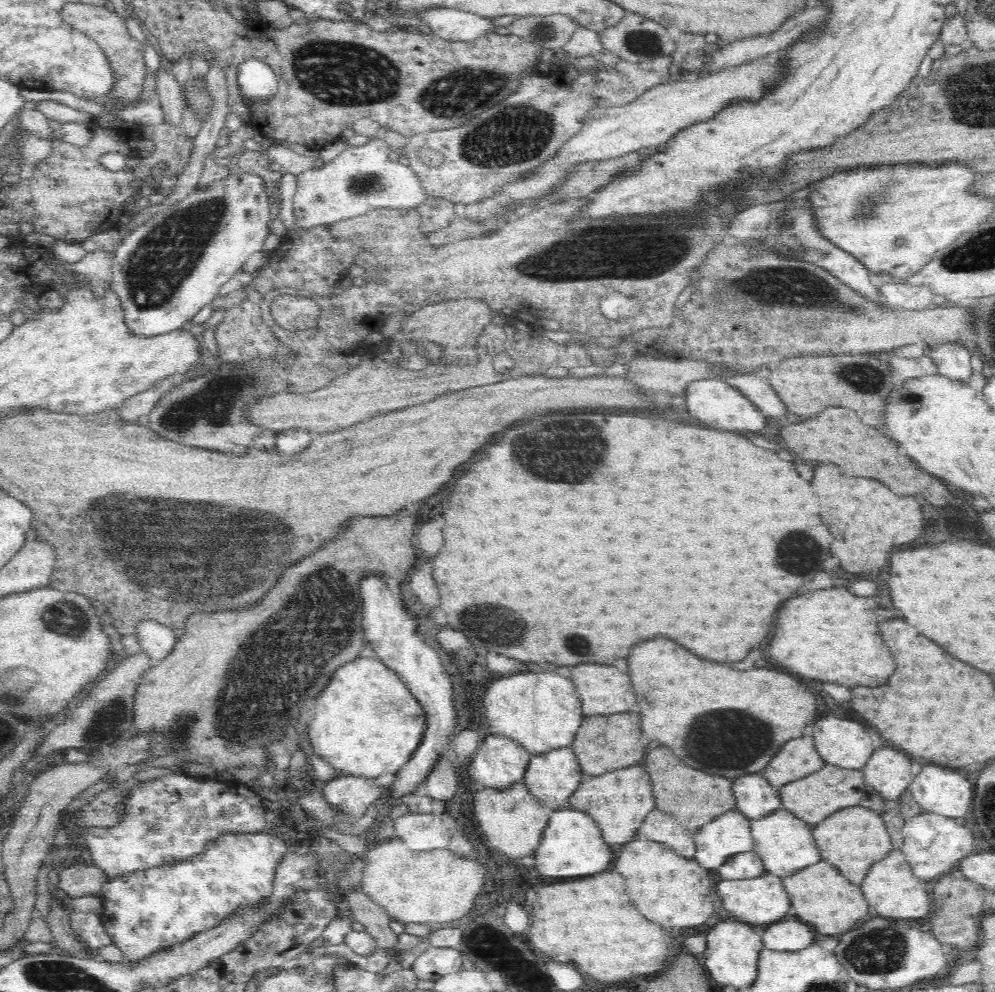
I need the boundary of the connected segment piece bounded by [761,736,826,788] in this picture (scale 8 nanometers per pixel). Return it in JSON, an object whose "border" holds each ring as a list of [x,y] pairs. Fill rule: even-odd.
{"border":[[[802,736],[790,740],[761,773],[770,785],[779,788],[820,770],[825,763],[814,746],[813,737]]]}

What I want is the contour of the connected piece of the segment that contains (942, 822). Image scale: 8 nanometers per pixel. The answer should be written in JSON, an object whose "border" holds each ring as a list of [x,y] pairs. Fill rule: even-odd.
{"border":[[[920,814],[916,818],[908,818],[902,828],[904,834],[904,846],[902,854],[912,866],[916,878],[930,880],[942,874],[952,872],[952,866],[966,858],[968,854],[974,854],[974,836],[968,828],[962,828],[956,824],[956,820],[938,816],[938,814]]]}

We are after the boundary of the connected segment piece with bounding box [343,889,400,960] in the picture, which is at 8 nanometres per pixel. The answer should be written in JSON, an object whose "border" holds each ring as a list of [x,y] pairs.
{"border":[[[358,889],[343,896],[343,899],[352,911],[355,921],[364,925],[364,931],[376,940],[379,948],[385,949],[392,960],[396,959],[400,955],[396,950],[398,935],[389,927],[393,918],[388,912]]]}

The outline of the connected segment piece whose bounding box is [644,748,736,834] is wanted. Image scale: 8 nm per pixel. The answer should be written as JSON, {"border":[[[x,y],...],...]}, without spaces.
{"border":[[[668,748],[652,750],[644,758],[644,766],[652,778],[656,808],[676,816],[678,822],[692,834],[722,813],[736,809],[736,799],[732,794],[730,780],[712,776],[712,774],[704,774],[704,772],[698,772],[698,770],[682,764]]]}

